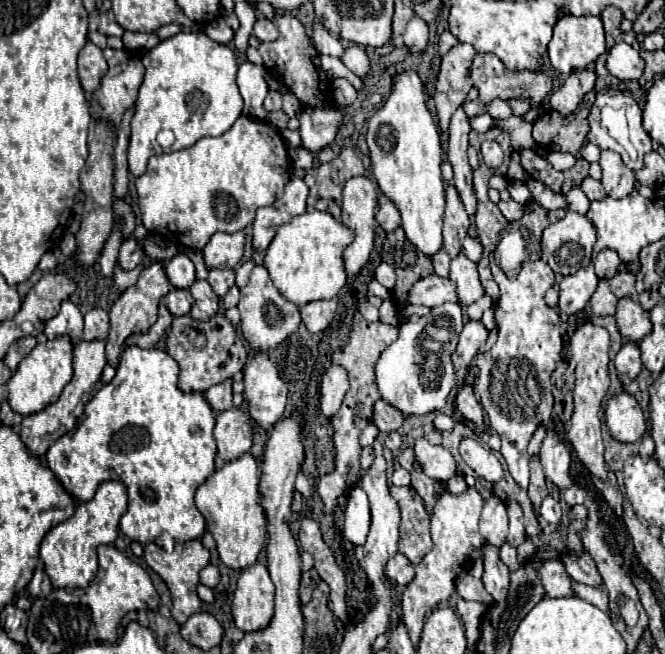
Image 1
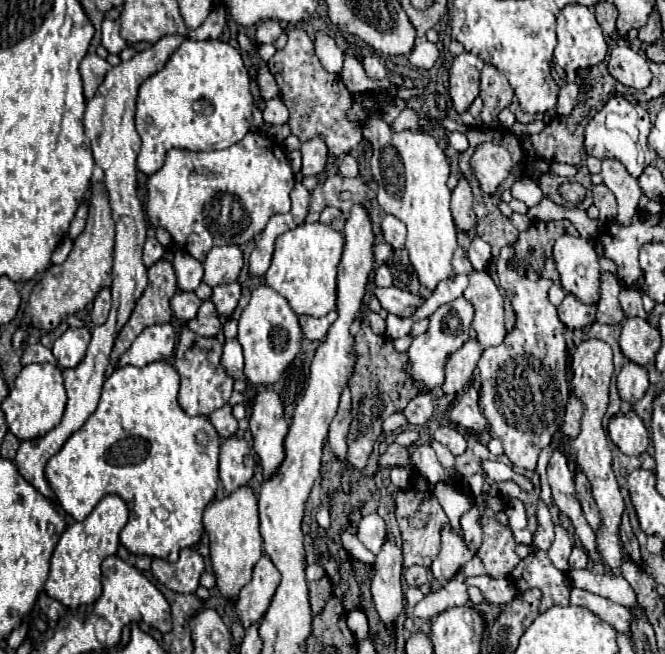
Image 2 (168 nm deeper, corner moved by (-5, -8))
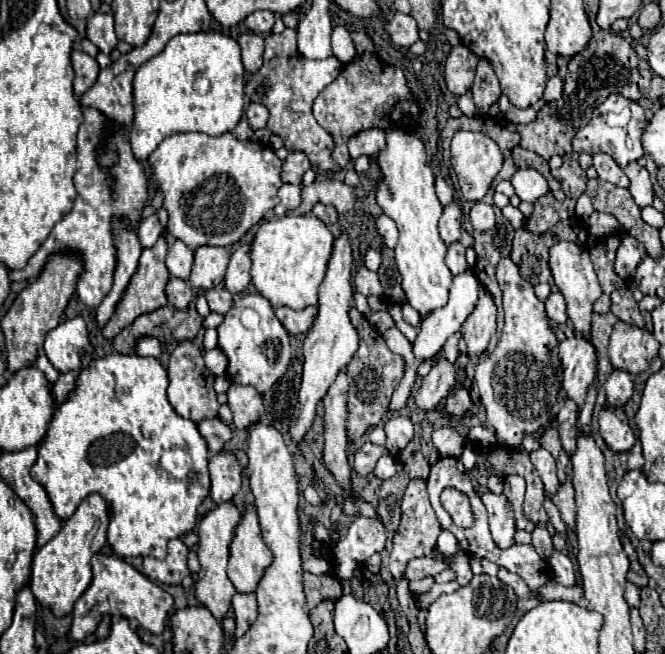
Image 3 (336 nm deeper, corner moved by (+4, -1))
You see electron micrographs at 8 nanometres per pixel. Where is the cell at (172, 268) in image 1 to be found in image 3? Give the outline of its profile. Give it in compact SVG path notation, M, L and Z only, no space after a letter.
M176 241L170 249L168 249L168 255L166 255L166 267L168 271L182 279L182 281L188 281L190 279L190 269L192 269L192 263L194 263L194 253L182 243L182 241Z

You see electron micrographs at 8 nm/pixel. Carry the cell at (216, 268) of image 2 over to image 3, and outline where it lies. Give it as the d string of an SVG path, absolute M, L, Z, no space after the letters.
M198 247L194 253L194 267L190 285L194 289L212 289L224 281L230 253L224 247Z

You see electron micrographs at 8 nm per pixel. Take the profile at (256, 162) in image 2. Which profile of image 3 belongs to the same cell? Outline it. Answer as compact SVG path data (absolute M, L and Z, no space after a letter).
M204 133L170 135L148 157L148 165L154 191L164 197L162 207L168 211L168 231L176 239L184 241L192 251L202 245L228 247L240 241L242 235L264 217L264 213L278 205L282 161L276 157L272 147L254 141L240 141L232 133L224 133L220 137L210 137Z

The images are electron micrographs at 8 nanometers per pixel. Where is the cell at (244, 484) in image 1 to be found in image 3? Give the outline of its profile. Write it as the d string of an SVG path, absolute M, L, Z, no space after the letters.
M226 501L216 505L214 509L210 509L204 519L200 521L200 531L198 531L198 559L200 559L200 573L198 573L198 581L196 581L196 597L202 605L206 605L212 615L220 621L232 603L232 597L236 593L232 581L226 575L226 567L228 567L228 557L230 557L230 541L234 539L234 529L238 527L238 523L242 521L242 509L234 503L234 501Z

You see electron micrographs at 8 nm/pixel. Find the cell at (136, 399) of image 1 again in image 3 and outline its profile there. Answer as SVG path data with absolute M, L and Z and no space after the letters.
M110 353L98 361L94 359L78 377L78 387L70 393L70 399L56 409L30 471L32 479L46 489L60 519L68 519L90 493L100 493L110 507L108 543L124 559L136 555L164 559L168 541L194 529L198 507L210 493L206 439L198 433L194 421L180 417L172 409L166 399L166 387L166 369L154 357Z

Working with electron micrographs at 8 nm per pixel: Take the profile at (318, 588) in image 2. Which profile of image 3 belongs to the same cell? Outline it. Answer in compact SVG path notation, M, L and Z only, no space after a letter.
M304 573L304 593L308 609L314 609L324 599L338 599L342 595L342 585L336 577L330 575Z

